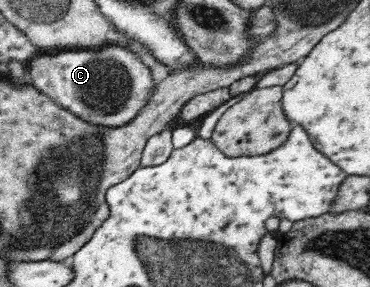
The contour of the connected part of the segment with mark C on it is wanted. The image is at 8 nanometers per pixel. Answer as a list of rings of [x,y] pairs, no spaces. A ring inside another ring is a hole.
[[[116,43],[101,49],[67,49],[54,55],[37,55],[27,63],[29,76],[31,76],[31,86],[81,120],[99,126],[109,128],[125,126],[127,122],[131,122],[139,114],[139,110],[149,102],[150,96],[153,96],[153,92],[155,92],[156,84],[149,67],[131,50]]]

